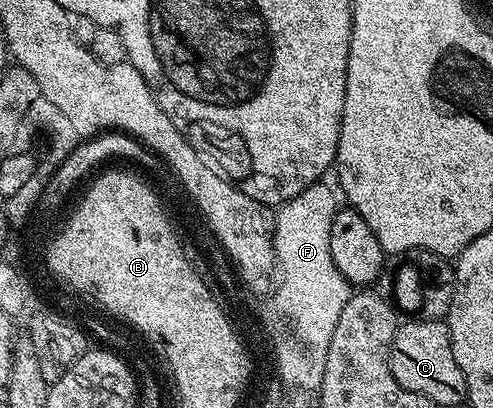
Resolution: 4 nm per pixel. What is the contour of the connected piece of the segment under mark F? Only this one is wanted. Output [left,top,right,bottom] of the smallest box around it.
[274,183,354,389]

